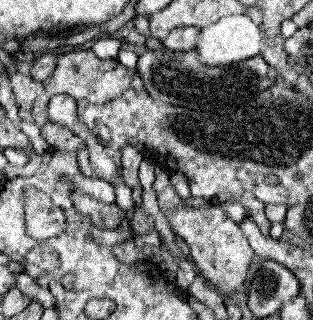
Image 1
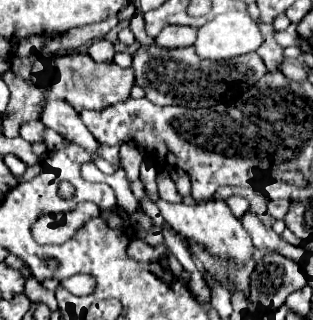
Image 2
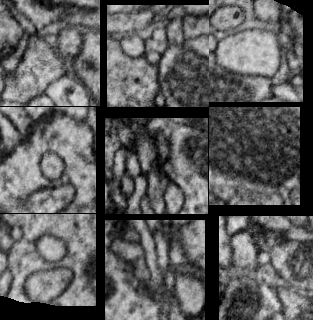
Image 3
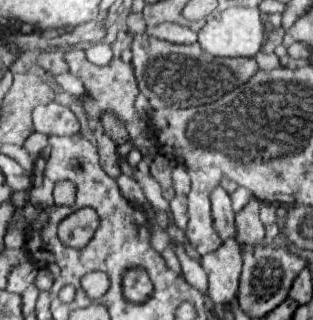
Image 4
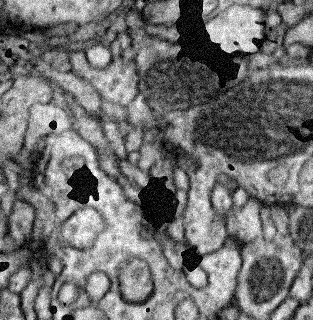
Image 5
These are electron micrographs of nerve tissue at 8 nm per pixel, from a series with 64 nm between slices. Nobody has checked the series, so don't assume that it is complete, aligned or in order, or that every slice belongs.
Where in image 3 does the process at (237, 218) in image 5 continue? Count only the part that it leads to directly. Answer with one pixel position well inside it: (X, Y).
(245, 251)

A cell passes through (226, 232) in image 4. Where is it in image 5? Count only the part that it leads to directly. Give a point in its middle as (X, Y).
(222, 196)

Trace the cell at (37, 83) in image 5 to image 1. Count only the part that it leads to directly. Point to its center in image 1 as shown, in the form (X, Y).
(26, 89)

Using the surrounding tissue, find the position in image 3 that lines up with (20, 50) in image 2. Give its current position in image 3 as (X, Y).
(48, 18)

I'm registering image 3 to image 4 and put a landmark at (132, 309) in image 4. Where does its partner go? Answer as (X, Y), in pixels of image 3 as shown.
(85, 283)

